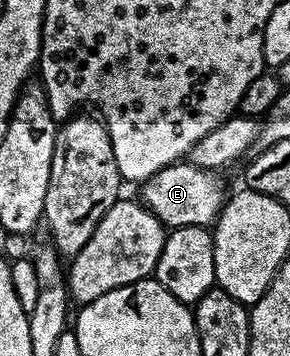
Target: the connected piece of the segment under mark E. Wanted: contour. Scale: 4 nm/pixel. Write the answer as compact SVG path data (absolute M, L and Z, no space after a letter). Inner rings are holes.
M188 161L172 163L159 173L155 173L144 183L140 184L140 202L145 204L159 221L164 223L166 228L174 227L204 227L212 228L220 217L221 211L225 207L227 200L227 190L225 183L216 170L196 167Z

